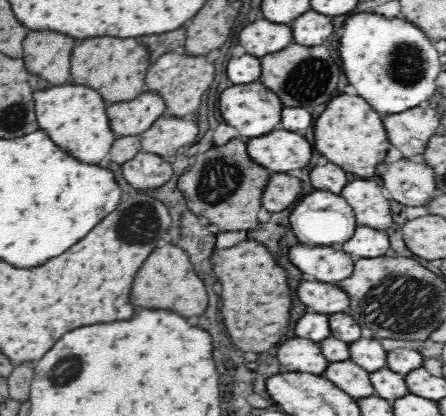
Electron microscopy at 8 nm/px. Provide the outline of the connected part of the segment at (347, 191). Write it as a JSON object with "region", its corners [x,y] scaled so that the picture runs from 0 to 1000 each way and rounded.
{"region":[[[794,433],[767,457],[767,471],[798,510],[800,538],[843,553],[868,553],[879,543],[874,481],[861,474],[859,450],[839,433]]]}

